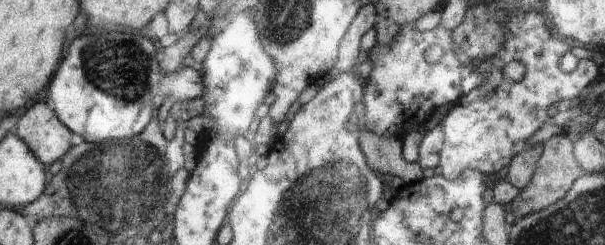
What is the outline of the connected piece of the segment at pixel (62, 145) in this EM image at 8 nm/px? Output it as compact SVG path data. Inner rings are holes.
M47 104L31 106L18 121L16 135L24 139L41 163L53 164L69 150L71 132Z

